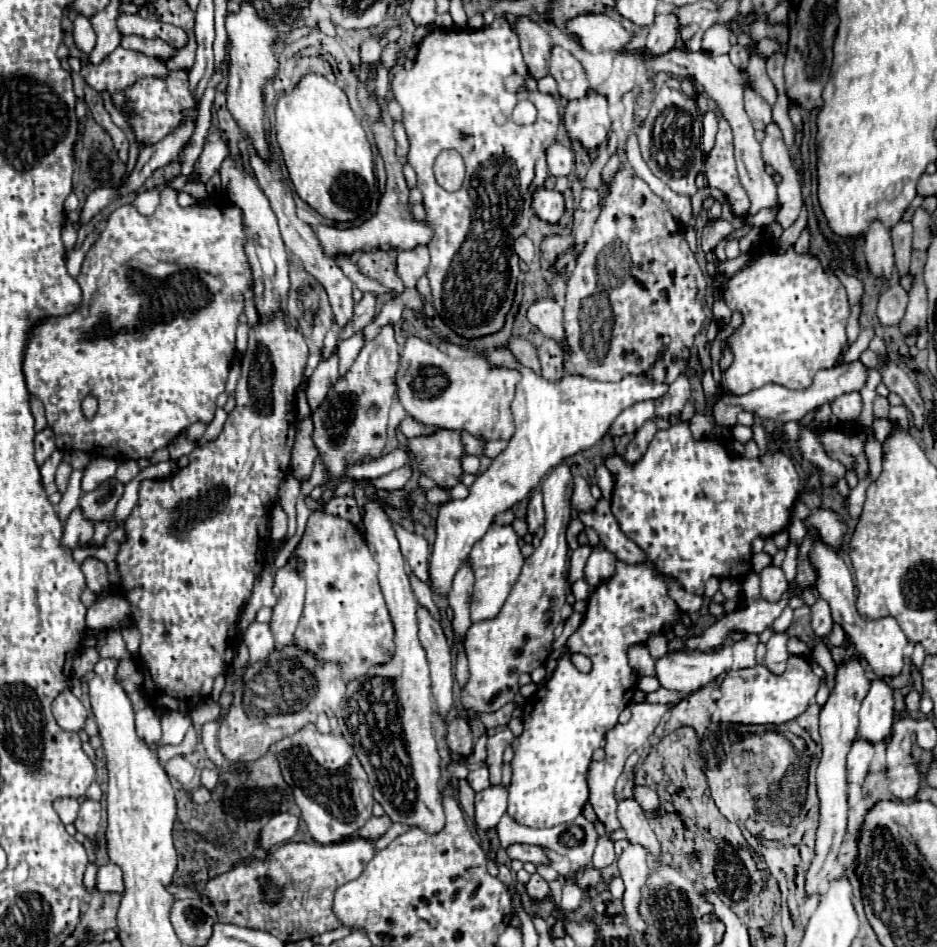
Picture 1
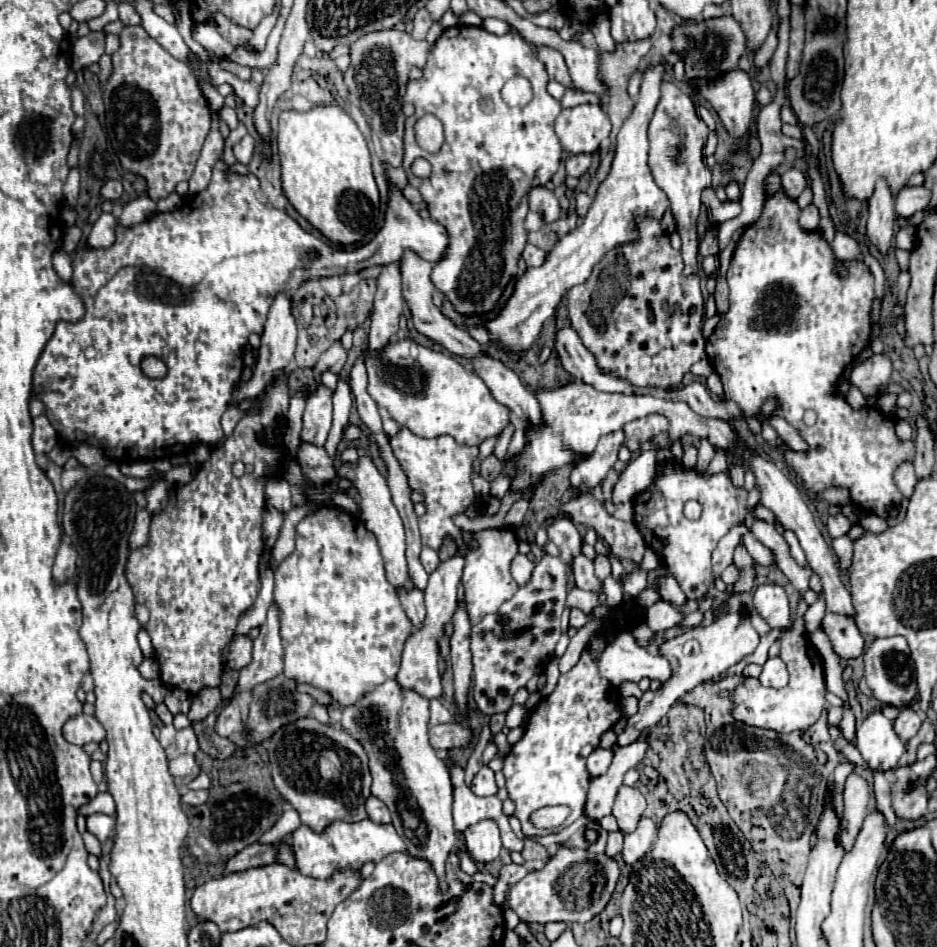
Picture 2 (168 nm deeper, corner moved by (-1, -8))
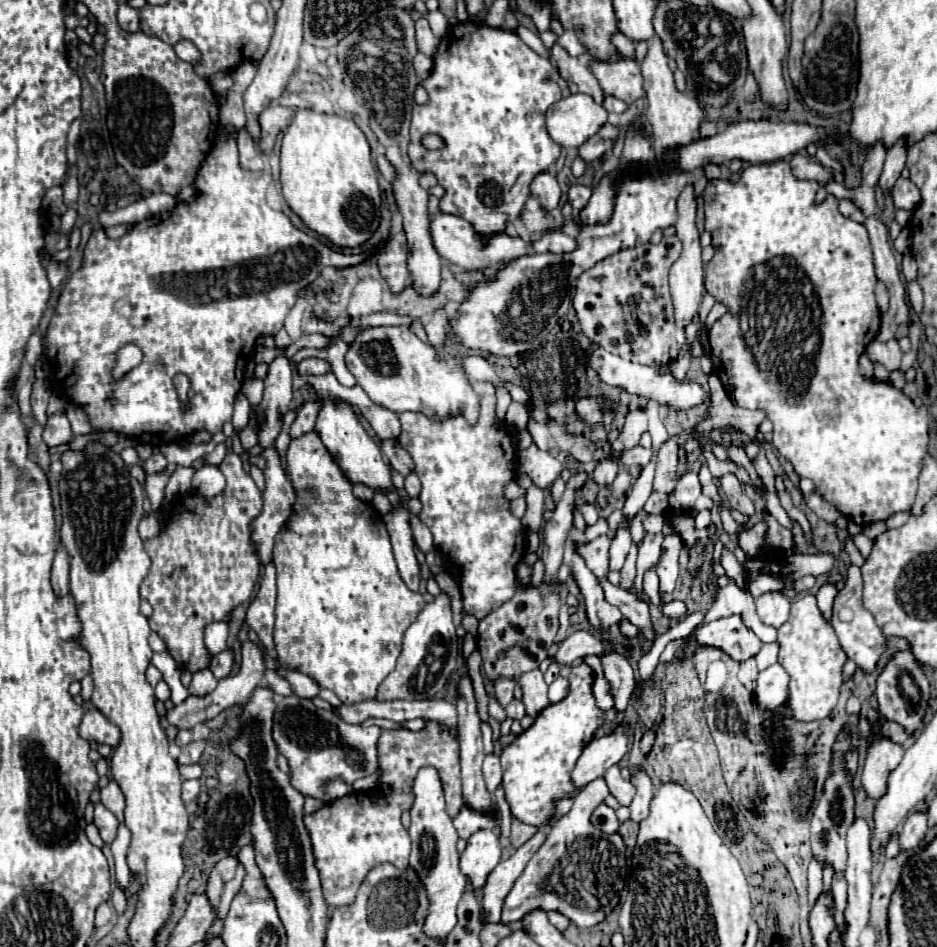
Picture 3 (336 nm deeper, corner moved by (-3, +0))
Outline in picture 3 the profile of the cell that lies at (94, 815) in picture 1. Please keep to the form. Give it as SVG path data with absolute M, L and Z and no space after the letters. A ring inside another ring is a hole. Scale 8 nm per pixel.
M98 803L98 805L94 807L94 823L96 823L98 831L100 831L102 841L104 841L106 845L110 845L110 843L114 841L114 837L116 837L118 819L116 819L102 803Z

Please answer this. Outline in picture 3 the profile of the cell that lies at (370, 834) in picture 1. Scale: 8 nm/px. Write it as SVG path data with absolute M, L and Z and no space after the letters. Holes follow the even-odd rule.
M426 721L426 727L420 731L410 729L384 729L378 739L378 765L380 765L380 785L378 785L378 803L372 799L370 793L354 791L352 795L346 795L344 799L336 799L336 803L326 803L322 809L314 811L312 815L304 817L306 829L312 837L316 867L320 871L324 897L332 907L342 907L354 901L356 891L370 869L374 869L380 863L390 863L398 869L408 869L408 857L410 857L410 835L400 823L402 811L412 807L412 779L416 777L416 771L420 767L436 767L442 789L446 797L446 809L448 815L454 819L460 813L462 807L462 785L460 785L460 765L458 765L458 739L448 731L448 727L440 727L440 723Z

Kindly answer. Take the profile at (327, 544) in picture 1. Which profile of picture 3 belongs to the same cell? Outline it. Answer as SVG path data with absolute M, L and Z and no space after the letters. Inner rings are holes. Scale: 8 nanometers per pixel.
M314 431L290 441L286 451L286 477L296 491L296 503L272 551L278 577L274 625L278 659L284 667L302 671L320 687L334 691L346 705L374 699L378 685L396 665L404 631L416 621L426 601L400 579L382 515L372 503L354 497L354 483L346 479Z

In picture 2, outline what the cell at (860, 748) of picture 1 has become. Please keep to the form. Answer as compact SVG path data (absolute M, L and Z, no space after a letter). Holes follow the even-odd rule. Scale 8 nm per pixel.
M852 771L844 785L844 811L842 811L842 835L840 835L844 849L852 847L862 827L862 821L868 815L868 803L870 803L870 787L862 775Z

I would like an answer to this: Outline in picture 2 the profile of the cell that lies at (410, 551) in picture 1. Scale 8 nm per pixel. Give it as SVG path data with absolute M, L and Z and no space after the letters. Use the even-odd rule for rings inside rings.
M422 547L420 561L422 561L422 565L424 565L424 569L426 569L428 573L432 573L432 571L438 567L438 563L440 563L438 553L436 553L434 549L430 549L430 547Z

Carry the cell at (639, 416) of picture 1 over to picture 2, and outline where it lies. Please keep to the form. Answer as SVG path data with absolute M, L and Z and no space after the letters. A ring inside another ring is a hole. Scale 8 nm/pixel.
M614 431L610 435L604 435L594 453L588 459L582 459L580 463L576 463L572 475L570 475L570 483L576 491L588 491L592 487L596 487L608 473L608 469L616 463L618 459L618 449L624 445L624 431Z

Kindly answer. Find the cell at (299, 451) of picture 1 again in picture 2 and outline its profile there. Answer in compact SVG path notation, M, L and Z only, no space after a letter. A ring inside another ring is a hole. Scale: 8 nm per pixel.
M318 383L306 401L304 429L300 437L306 443L322 447L326 443L330 425L332 425L332 391L326 385Z

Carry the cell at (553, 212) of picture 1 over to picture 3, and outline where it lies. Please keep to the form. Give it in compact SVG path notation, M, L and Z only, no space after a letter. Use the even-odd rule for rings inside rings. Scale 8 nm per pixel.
M538 173L530 185L532 197L546 209L552 211L554 207L558 207L560 201L560 187L554 175L550 173Z

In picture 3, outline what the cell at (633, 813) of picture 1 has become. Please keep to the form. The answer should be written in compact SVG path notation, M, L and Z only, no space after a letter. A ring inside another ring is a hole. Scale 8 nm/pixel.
M612 765L612 767L604 773L604 781L606 781L610 793L620 801L620 805L630 805L630 803L632 803L632 797L634 797L634 793L636 793L636 789L632 787L630 781L624 781L624 779L622 779L618 765Z

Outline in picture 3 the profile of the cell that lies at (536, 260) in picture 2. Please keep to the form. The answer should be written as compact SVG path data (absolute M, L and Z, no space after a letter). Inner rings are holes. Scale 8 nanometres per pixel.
M550 231L534 243L534 249L536 253L570 253L576 249L576 239L564 235L562 231Z

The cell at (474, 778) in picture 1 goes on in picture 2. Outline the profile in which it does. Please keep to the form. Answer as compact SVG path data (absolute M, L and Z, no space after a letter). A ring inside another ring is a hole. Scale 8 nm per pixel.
M482 767L476 773L470 789L474 791L474 795L480 795L480 797L482 795L496 795L498 793L498 785L494 781L494 771L490 767Z

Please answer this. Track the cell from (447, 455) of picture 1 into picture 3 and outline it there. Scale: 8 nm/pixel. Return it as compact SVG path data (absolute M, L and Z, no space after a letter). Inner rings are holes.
M474 381L472 387L480 397L480 417L474 425L470 425L462 415L434 421L424 413L400 413L398 417L402 423L402 433L398 443L410 453L414 471L422 481L420 521L432 531L434 547L446 555L448 561L454 561L464 611L476 619L484 619L488 611L494 611L500 607L500 603L506 603L516 593L516 567L524 557L524 527L520 519L510 513L510 499L504 495L506 485L516 477L514 431L504 427L504 423L496 417L494 385L486 381Z

